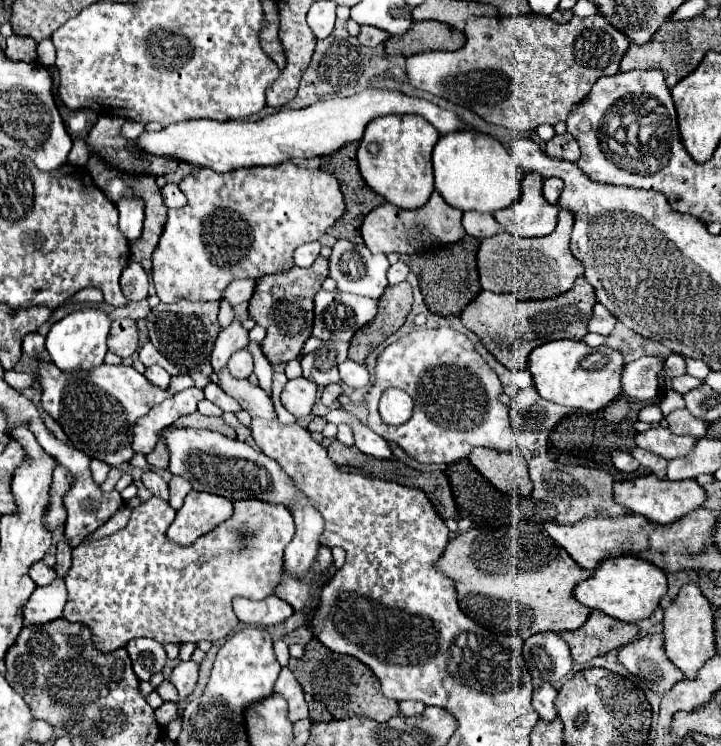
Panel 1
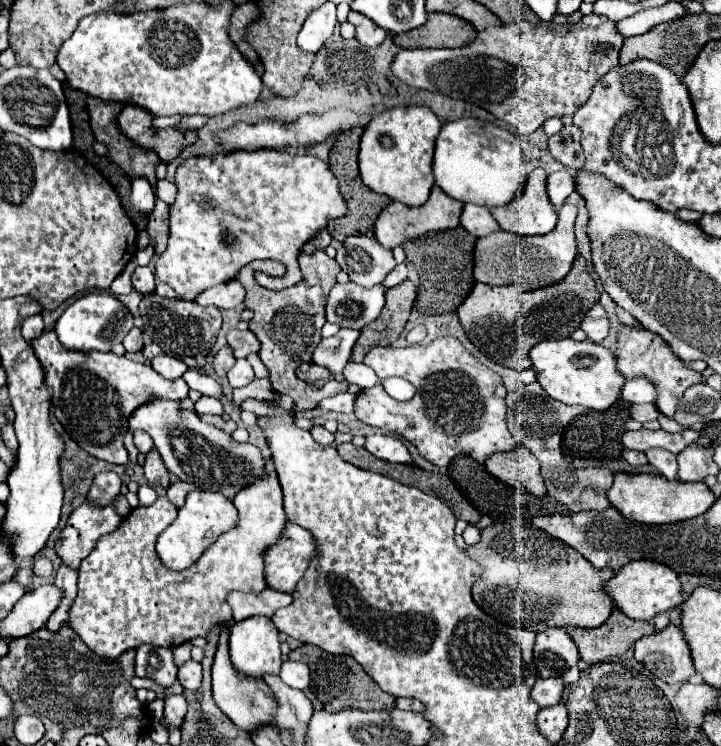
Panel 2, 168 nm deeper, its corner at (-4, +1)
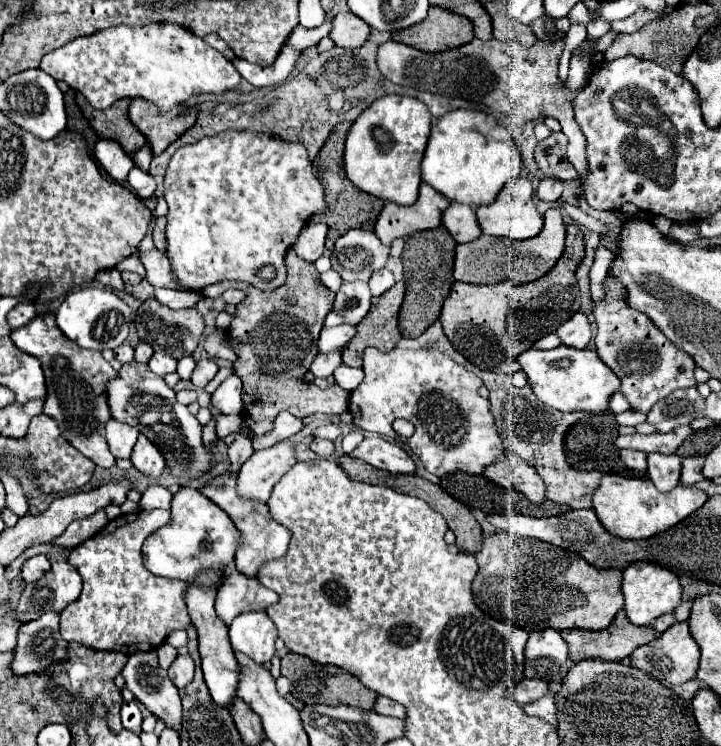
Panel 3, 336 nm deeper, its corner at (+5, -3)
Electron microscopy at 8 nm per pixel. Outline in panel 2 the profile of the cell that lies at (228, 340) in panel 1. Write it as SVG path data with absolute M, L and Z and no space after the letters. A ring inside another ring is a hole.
M224 346L224 348L220 348L218 354L214 356L214 372L216 372L218 376L226 376L226 372L234 366L234 362L236 362L236 358L234 358L234 354L232 354L232 348L230 348L230 346Z

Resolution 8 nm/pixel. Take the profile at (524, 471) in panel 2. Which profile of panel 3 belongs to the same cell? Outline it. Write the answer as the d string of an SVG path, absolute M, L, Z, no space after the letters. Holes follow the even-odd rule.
M505 454L503 460L497 460L495 464L487 466L485 476L495 484L503 486L505 490L523 492L535 504L541 504L545 500L545 484L541 476L517 454Z

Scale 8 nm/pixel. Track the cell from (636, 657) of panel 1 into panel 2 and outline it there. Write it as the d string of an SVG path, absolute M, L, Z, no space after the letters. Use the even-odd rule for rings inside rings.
M668 624L662 632L656 632L652 636L640 638L636 642L636 646L634 646L634 658L642 666L646 666L654 676L664 680L666 684L682 684L696 672L694 664L692 664L692 658L690 658L688 644L684 642L682 630L678 626L672 626L672 624Z

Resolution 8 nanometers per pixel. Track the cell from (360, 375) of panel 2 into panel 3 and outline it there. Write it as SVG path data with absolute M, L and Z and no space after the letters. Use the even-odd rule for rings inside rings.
M341 364L333 372L333 376L335 376L335 384L339 384L347 392L353 392L363 382L363 370L361 368L349 368L345 364Z

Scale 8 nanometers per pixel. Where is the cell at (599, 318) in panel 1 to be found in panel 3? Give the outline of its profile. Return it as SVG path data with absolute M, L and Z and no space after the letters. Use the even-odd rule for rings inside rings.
M577 312L575 316L571 316L567 322L563 322L557 328L557 336L561 340L561 344L571 346L571 348L585 348L587 342L591 340L591 326L587 322L587 318Z

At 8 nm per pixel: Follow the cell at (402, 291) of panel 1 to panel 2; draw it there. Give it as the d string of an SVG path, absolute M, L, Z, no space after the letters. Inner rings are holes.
M404 280L396 288L388 288L384 312L380 318L376 318L376 322L370 322L368 326L364 326L364 330L360 330L360 338L356 340L352 350L352 360L362 362L366 352L372 350L376 344L388 346L390 342L394 342L404 330L414 302L416 286L410 280Z

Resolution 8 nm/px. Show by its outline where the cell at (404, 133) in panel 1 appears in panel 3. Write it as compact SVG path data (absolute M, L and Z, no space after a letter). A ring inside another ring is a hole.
M389 94L377 98L349 128L345 142L347 178L363 192L381 200L409 206L419 196L421 158L429 140L431 112L411 96Z

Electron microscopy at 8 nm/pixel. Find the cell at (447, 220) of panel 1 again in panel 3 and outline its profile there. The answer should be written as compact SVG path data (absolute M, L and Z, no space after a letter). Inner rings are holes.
M423 182L421 194L415 204L401 206L395 202L385 202L375 224L375 234L383 244L391 244L395 238L403 238L419 230L437 228L441 224L441 212L449 204L451 202L443 194Z

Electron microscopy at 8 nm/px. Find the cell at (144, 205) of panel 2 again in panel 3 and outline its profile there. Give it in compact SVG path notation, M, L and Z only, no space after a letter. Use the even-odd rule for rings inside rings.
M132 168L131 172L129 172L129 184L135 190L135 194L139 198L143 198L143 200L151 198L153 192L155 192L155 186L157 186L155 178L149 172L143 172L139 168Z

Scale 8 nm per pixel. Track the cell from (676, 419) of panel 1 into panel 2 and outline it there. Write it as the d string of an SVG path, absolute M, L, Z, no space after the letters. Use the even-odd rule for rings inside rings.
M624 326L620 330L616 362L618 362L618 368L624 374L624 378L634 378L634 376L644 374L656 384L656 390L658 390L656 406L658 406L658 410L662 414L666 414L670 418L674 418L674 414L678 410L678 402L684 396L686 388L690 388L692 384L702 382L702 374L684 368L684 362L672 354L670 346L666 346L666 342L660 336L656 336L656 334L652 334L652 332L644 330L644 328Z

